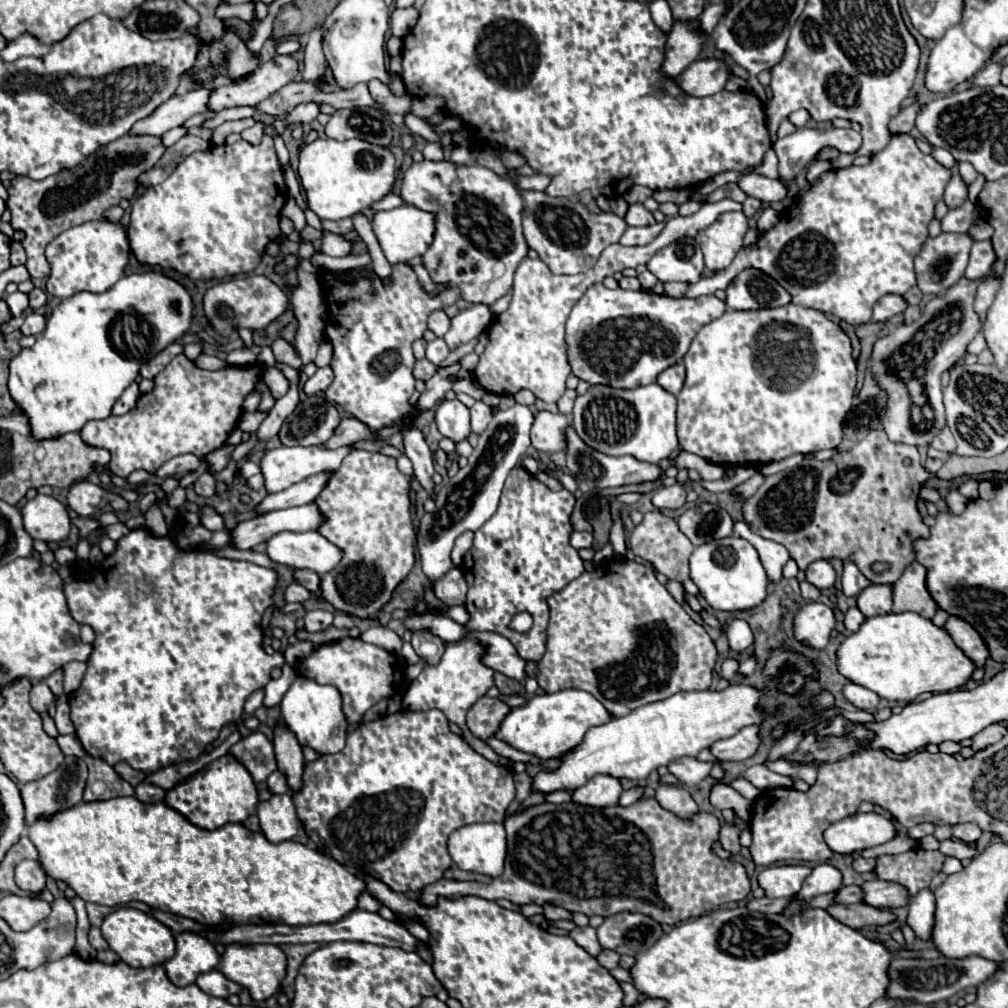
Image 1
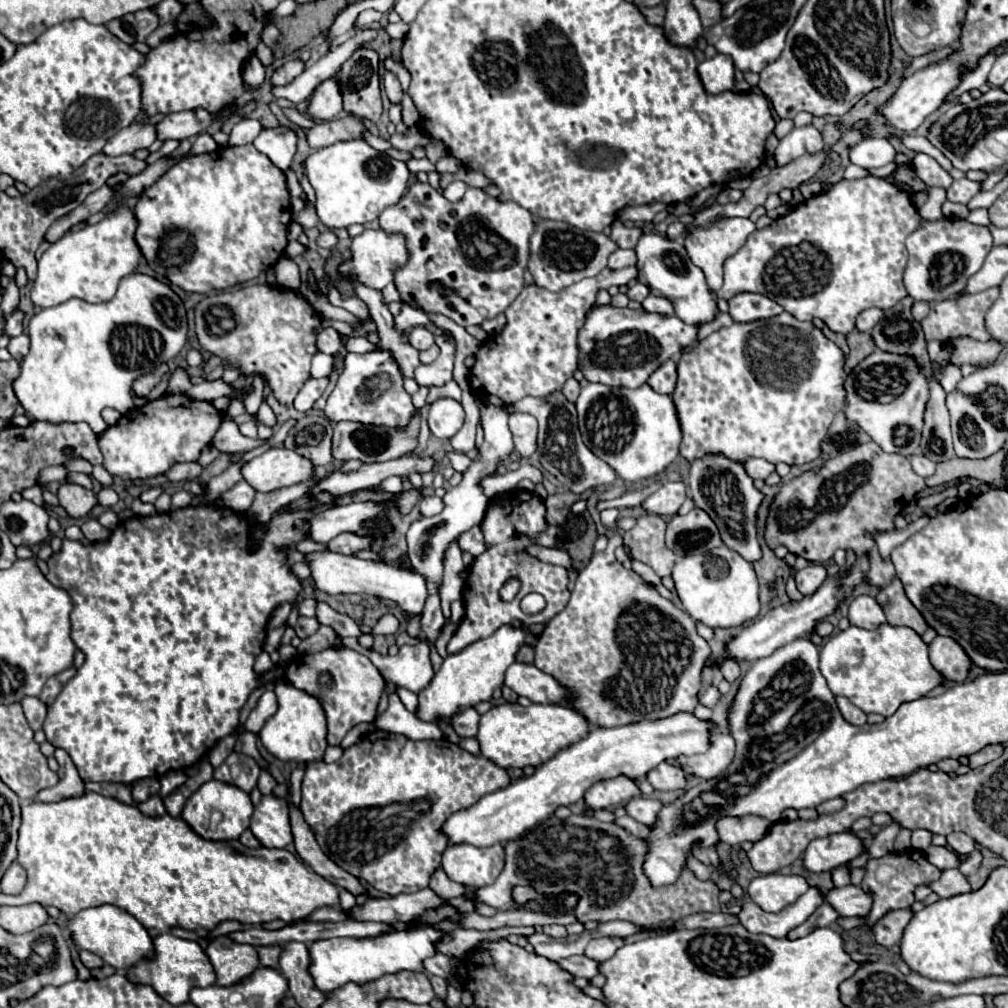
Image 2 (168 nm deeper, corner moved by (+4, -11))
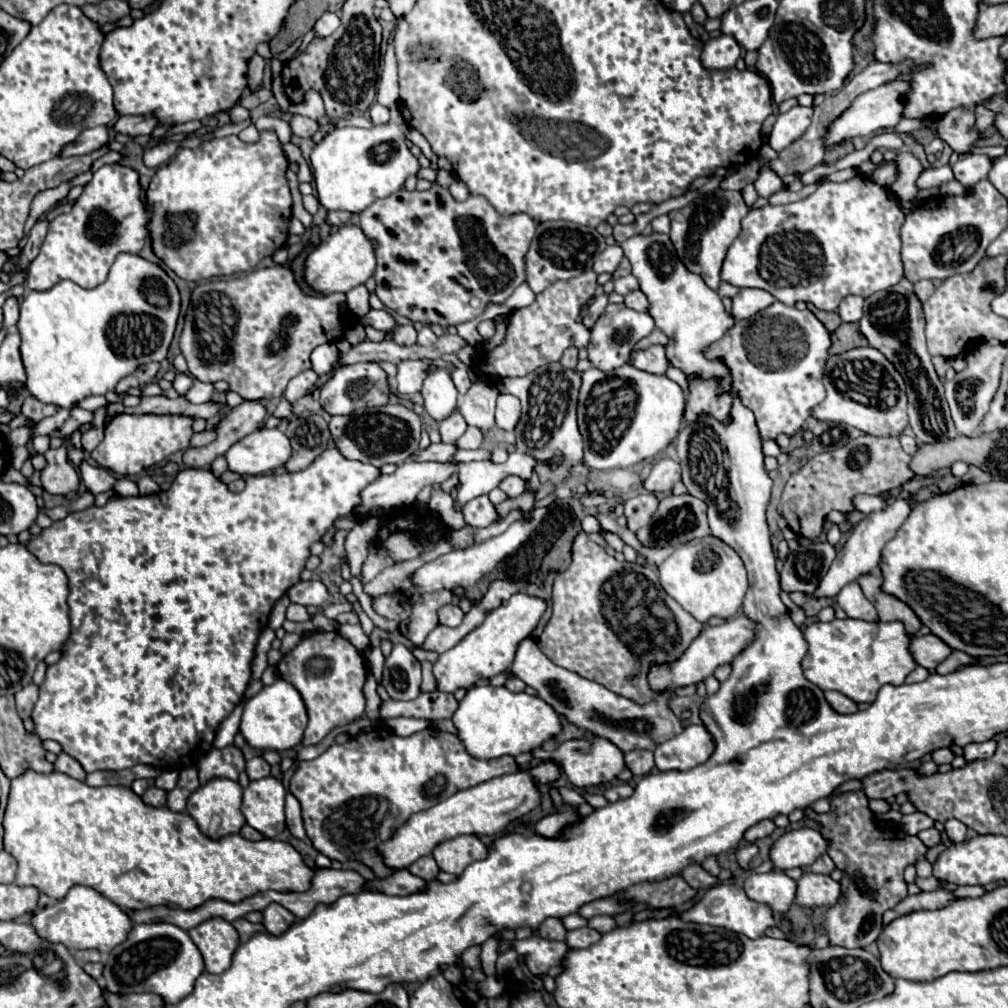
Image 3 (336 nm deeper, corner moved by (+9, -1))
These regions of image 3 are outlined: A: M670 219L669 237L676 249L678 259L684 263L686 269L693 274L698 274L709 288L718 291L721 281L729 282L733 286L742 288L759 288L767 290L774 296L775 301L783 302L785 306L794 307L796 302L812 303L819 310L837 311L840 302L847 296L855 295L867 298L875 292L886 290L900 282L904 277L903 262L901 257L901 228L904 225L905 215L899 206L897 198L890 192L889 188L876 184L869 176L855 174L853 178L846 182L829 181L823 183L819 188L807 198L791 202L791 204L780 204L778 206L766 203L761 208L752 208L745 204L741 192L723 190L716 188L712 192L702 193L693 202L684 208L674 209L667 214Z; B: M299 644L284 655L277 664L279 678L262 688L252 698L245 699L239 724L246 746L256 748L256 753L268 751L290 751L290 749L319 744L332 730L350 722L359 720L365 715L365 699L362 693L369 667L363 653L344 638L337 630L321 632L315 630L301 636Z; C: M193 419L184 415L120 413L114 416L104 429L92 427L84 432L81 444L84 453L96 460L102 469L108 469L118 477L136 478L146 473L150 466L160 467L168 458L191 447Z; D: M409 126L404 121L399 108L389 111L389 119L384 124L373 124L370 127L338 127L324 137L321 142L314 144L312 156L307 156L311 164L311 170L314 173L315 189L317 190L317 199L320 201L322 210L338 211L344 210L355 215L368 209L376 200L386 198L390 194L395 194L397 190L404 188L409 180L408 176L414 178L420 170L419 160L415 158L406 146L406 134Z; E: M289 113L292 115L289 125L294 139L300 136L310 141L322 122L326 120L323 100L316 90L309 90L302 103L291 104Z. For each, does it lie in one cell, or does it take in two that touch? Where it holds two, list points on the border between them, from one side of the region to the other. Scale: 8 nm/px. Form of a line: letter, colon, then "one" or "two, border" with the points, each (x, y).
A: two, border (749, 207), (745, 216), (740, 221), (739, 234), (726, 250), (720, 269), (721, 280)
B: two, border (279, 677), (285, 679), (297, 691), (306, 711), (307, 723), (299, 741), (299, 746)
C: two, border (104, 429), (99, 443), (86, 454)
D: one
E: two, border (292, 115), (294, 113), (306, 115), (320, 124)

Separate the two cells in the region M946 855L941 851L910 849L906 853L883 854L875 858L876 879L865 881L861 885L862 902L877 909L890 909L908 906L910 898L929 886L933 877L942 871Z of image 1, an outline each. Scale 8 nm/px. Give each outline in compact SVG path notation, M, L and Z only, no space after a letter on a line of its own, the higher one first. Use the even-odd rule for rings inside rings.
M910 849L906 853L876 857L874 872L876 879L898 883L912 898L942 871L945 859L941 851Z
M873 879L860 887L862 902L877 909L890 909L908 906L910 897L898 883Z

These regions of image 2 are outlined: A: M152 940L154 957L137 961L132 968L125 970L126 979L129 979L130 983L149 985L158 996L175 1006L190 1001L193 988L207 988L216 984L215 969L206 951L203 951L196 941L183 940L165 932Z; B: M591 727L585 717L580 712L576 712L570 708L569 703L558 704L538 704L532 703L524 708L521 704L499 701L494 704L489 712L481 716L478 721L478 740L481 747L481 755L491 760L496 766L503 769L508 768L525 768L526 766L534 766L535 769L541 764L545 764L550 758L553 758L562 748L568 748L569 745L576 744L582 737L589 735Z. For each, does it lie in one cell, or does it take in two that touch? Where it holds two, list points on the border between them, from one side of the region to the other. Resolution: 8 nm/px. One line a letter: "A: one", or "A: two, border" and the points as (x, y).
A: one
B: one

